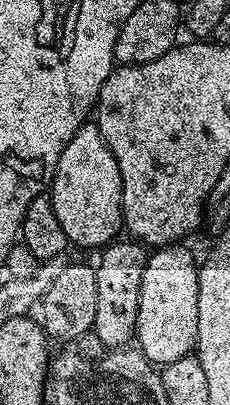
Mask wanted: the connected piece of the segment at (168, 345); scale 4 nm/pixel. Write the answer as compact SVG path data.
M173 243L160 248L149 256L142 271L142 291L138 299L138 323L136 324L135 344L146 360L153 366L163 367L178 359L189 356L195 350L198 335L198 257L187 249L187 244Z

